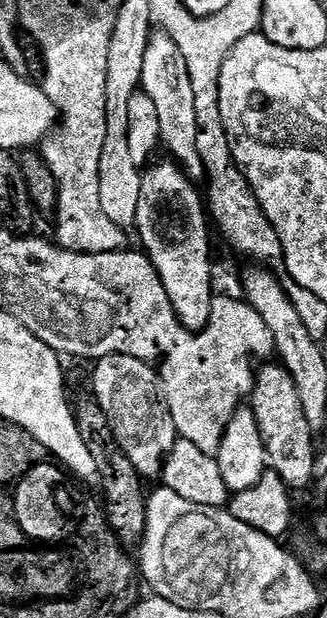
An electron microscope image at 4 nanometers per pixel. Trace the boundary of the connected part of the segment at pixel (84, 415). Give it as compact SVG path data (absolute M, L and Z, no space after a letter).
M88 397L79 405L77 403L75 414L83 442L87 445L99 470L99 487L100 490L103 489L105 497L103 510L108 518L108 525L124 548L134 548L141 543L147 522L147 495L146 492L143 493L143 479L133 467L133 463L129 462L128 457L121 451L116 436L113 435L108 419L101 411L98 401Z

